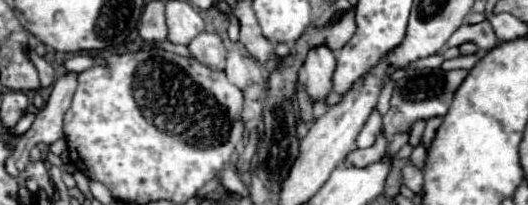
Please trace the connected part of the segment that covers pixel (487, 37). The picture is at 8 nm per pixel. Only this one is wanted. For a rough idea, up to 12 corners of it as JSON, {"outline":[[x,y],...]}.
{"outline":[[488,22],[460,26],[448,48],[472,42],[482,50],[498,44]]}

